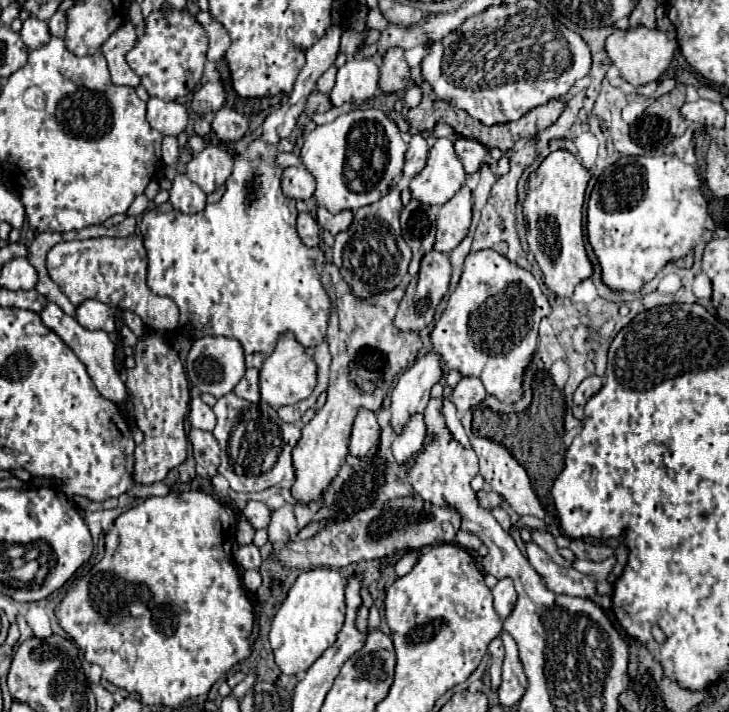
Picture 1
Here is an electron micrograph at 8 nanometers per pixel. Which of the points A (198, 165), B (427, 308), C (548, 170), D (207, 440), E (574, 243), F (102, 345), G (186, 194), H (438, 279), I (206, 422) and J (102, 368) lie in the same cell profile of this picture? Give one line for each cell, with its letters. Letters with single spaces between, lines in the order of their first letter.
A
B H
C E
D
F J
G
I

